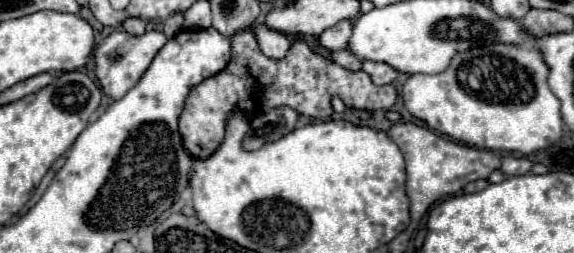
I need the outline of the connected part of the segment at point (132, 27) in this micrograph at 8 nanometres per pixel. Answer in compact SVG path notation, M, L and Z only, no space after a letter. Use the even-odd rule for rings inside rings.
M130 17L122 23L122 29L130 35L144 35L146 33L146 21L138 19L138 17Z

